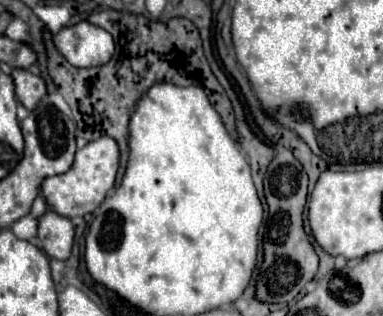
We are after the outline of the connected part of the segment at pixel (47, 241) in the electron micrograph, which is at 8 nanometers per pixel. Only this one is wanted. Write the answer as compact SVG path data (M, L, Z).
M46 212L38 222L38 238L48 256L66 260L74 244L74 224L56 212Z

